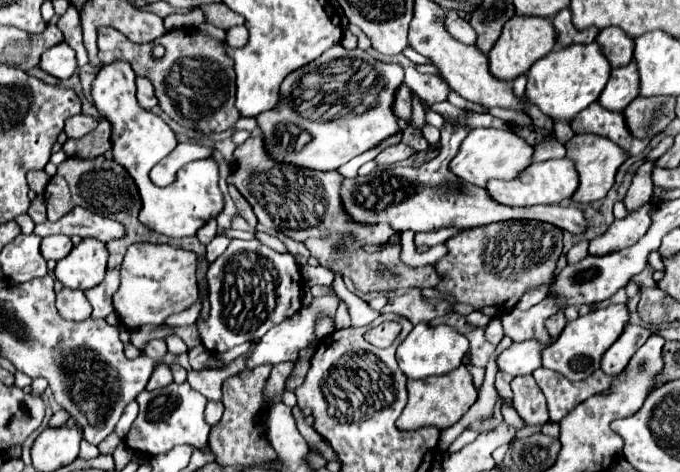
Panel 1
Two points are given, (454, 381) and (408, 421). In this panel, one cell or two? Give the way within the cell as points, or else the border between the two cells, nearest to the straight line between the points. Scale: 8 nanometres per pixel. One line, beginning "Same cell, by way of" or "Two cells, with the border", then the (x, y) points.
Same cell, by way of (436, 398)

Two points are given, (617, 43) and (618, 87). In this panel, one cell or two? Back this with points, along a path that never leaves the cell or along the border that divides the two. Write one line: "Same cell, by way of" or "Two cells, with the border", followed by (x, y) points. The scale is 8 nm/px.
Two cells, with the border (612, 69), (630, 64), (632, 61), (634, 61)

